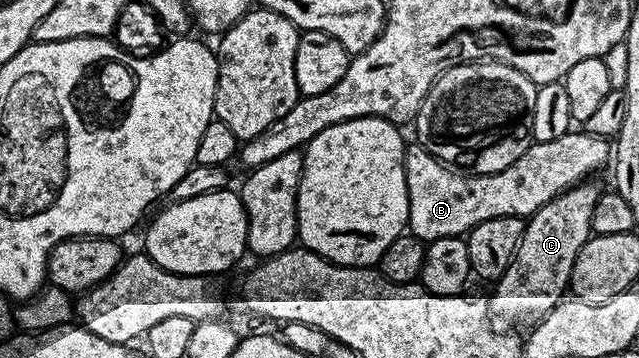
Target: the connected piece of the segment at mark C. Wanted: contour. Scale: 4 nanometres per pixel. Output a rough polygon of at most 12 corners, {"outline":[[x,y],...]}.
{"outline":[[570,187],[528,216],[491,295],[536,325],[569,287],[599,191]]}

